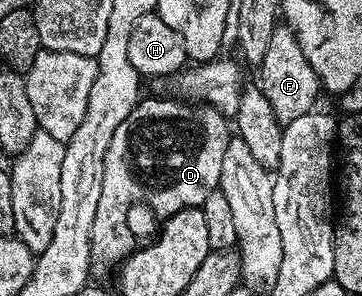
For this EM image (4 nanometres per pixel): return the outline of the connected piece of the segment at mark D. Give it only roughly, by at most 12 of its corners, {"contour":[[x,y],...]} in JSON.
{"contour":[[140,98],[105,152],[91,271],[166,217],[219,190],[229,119]]}

